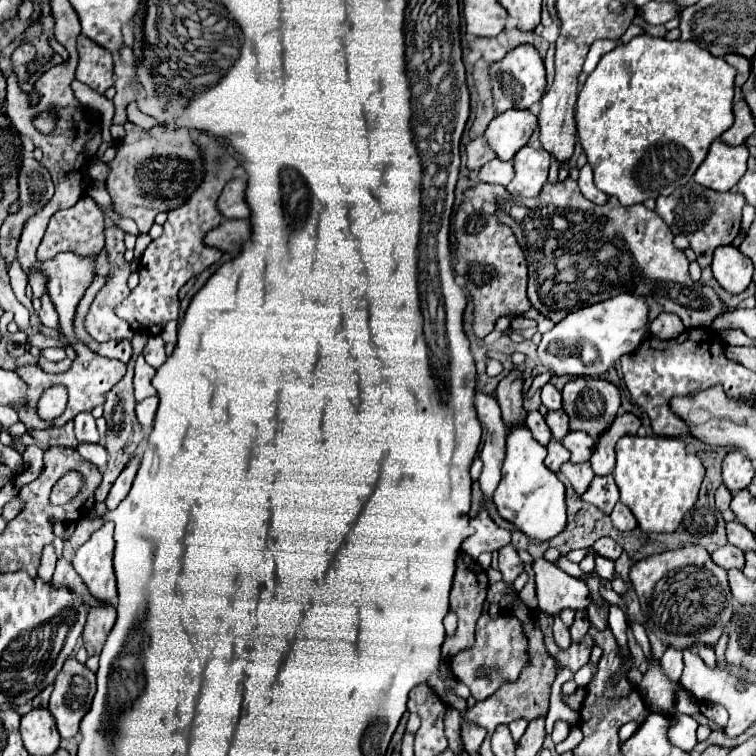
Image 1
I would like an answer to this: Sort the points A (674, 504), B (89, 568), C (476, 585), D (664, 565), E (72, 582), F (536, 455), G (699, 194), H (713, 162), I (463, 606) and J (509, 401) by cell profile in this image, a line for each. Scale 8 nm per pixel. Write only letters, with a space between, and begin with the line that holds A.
A
B
C I
D
E
F
G
H
J

